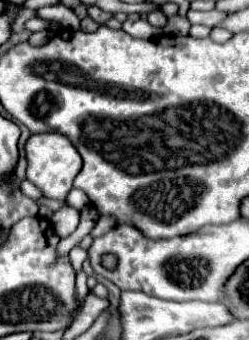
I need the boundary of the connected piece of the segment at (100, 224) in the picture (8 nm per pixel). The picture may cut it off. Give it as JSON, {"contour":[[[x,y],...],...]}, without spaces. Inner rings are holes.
{"contour":[[[101,217],[101,219],[97,221],[97,225],[95,225],[95,229],[91,231],[91,235],[93,235],[93,237],[105,235],[105,233],[111,231],[115,225],[117,225],[117,223],[113,223],[113,219],[109,219],[109,217]]]}

